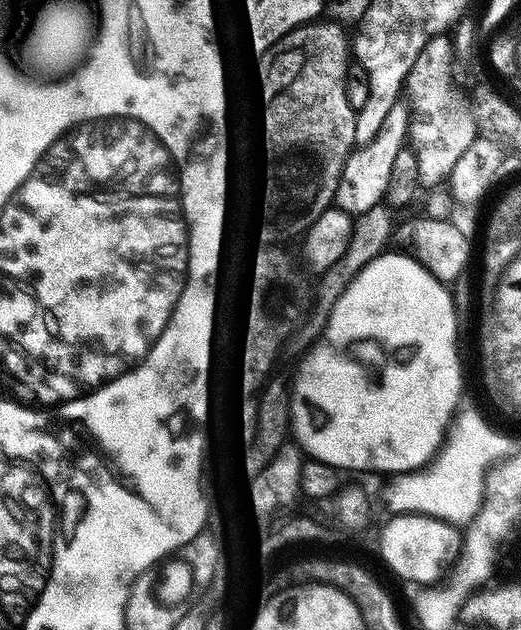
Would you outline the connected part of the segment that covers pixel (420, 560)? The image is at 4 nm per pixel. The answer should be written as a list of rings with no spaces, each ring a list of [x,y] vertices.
[[[395,514],[390,517],[384,528],[381,528],[382,545],[379,552],[385,556],[385,565],[388,569],[400,575],[403,582],[412,580],[415,584],[431,584],[434,580],[442,581],[448,575],[449,569],[459,559],[461,547],[461,532],[456,525],[447,524],[432,516],[412,516],[410,514]]]

